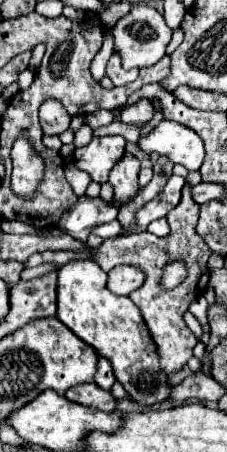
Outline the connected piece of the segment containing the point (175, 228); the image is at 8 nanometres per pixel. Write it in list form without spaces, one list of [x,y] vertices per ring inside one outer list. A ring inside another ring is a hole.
[[[185,185],[179,205],[175,209],[171,209],[171,213],[167,213],[167,221],[171,225],[171,235],[169,237],[161,239],[161,237],[155,237],[151,233],[113,237],[113,239],[105,239],[97,249],[91,249],[91,253],[85,253],[85,251],[75,251],[75,253],[73,251],[45,251],[45,253],[31,255],[25,265],[27,267],[37,267],[41,263],[53,263],[53,265],[61,267],[61,265],[67,265],[67,261],[73,261],[73,259],[91,259],[97,265],[101,265],[103,271],[109,271],[115,265],[123,265],[123,263],[139,265],[145,271],[147,279],[145,279],[143,287],[133,291],[129,297],[141,309],[141,315],[143,315],[143,319],[145,319],[145,323],[151,331],[151,337],[157,343],[159,357],[161,357],[161,367],[167,373],[177,373],[193,357],[193,347],[197,345],[197,337],[185,325],[183,313],[187,311],[187,307],[199,295],[203,295],[203,291],[207,289],[207,283],[209,283],[207,261],[211,257],[211,251],[207,249],[205,241],[195,231],[197,217],[199,217],[199,205],[191,199],[191,187]],[[173,261],[183,261],[185,263],[187,277],[175,289],[163,289],[159,285],[161,275],[163,275],[163,267],[173,263]]]

